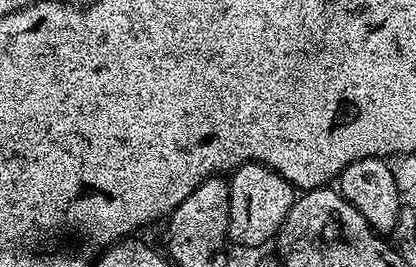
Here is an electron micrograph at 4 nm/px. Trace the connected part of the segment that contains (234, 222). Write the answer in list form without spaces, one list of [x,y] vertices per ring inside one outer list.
[[[248,161],[232,170],[229,183],[229,241],[237,245],[265,245],[280,233],[295,200],[293,185],[266,165]]]

